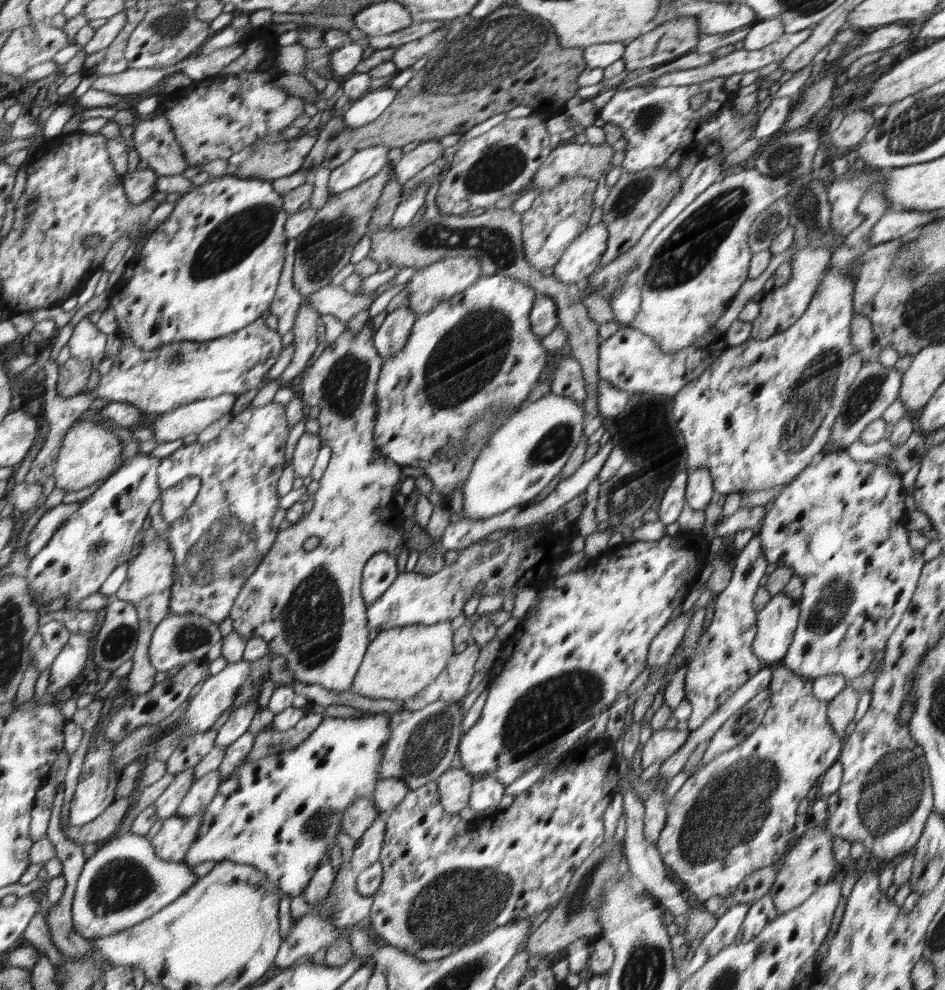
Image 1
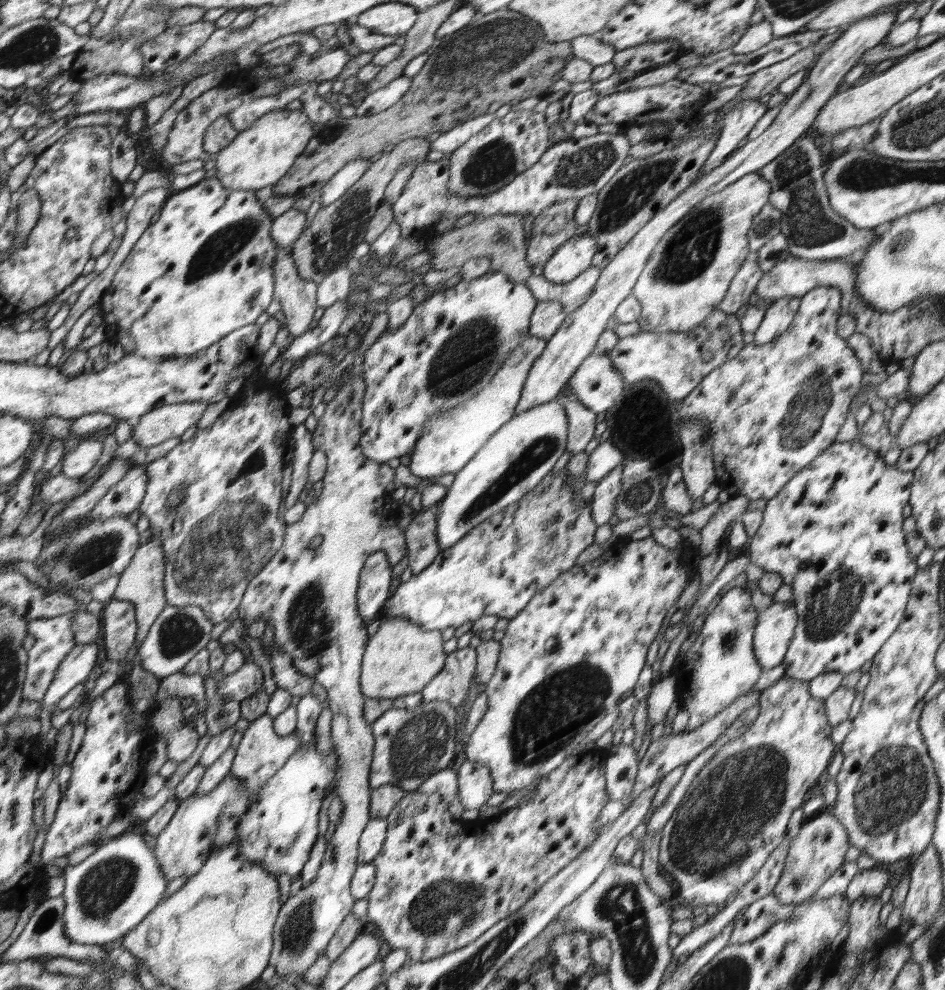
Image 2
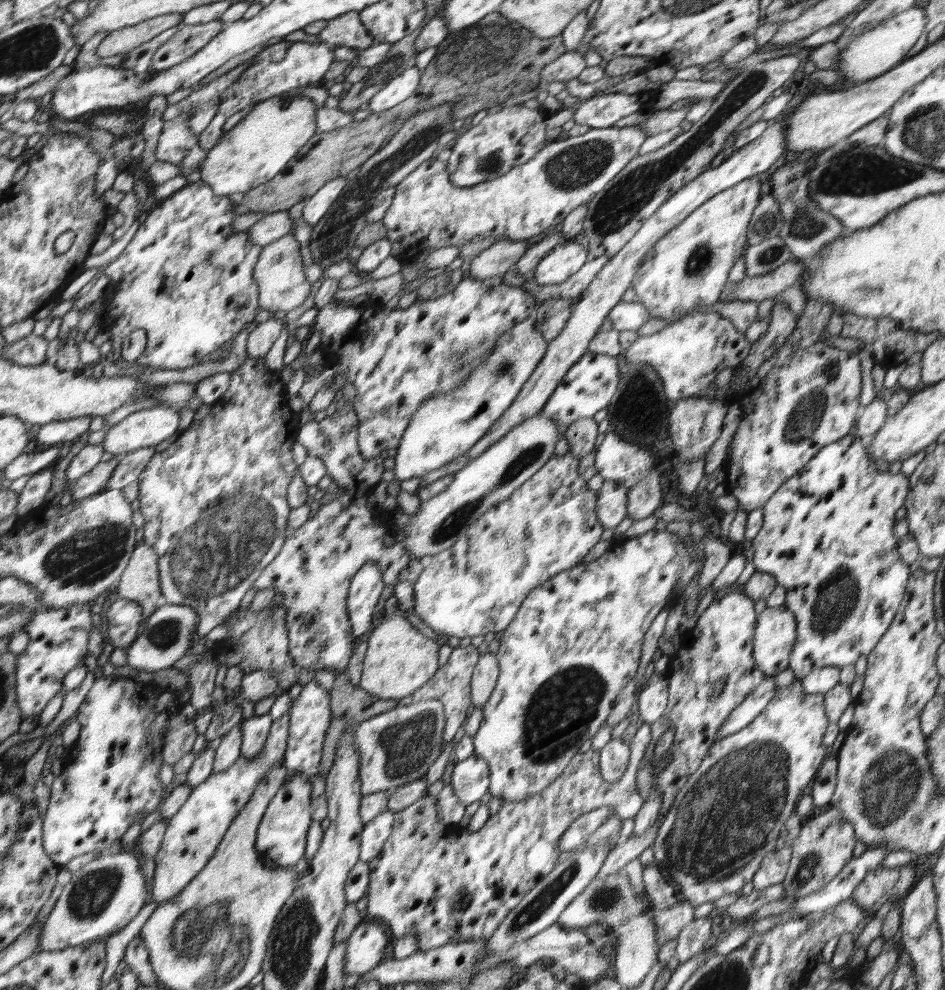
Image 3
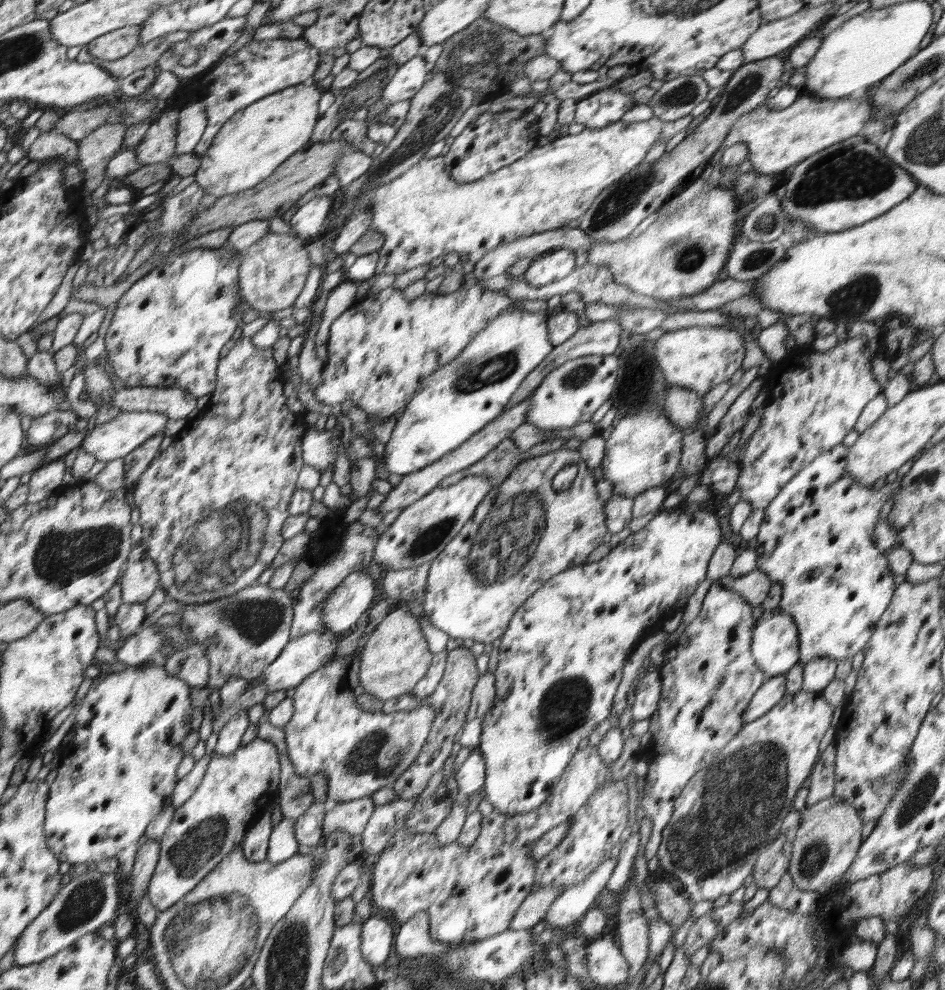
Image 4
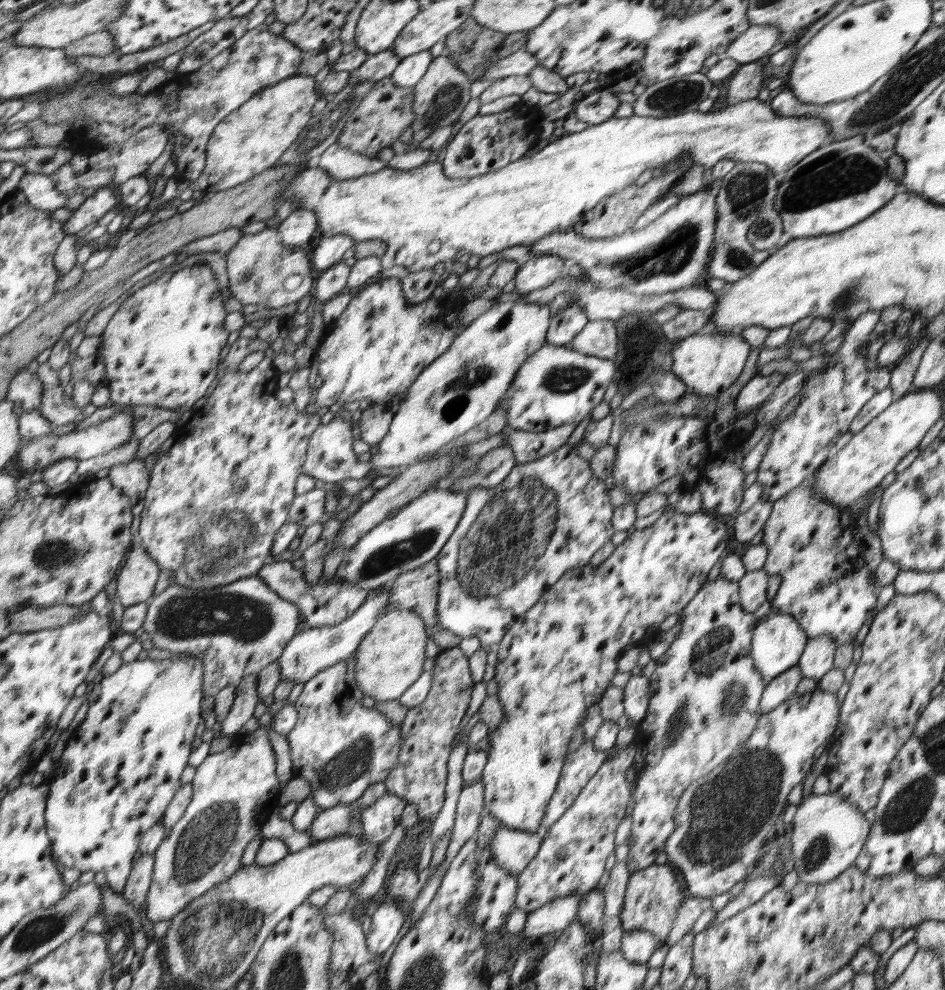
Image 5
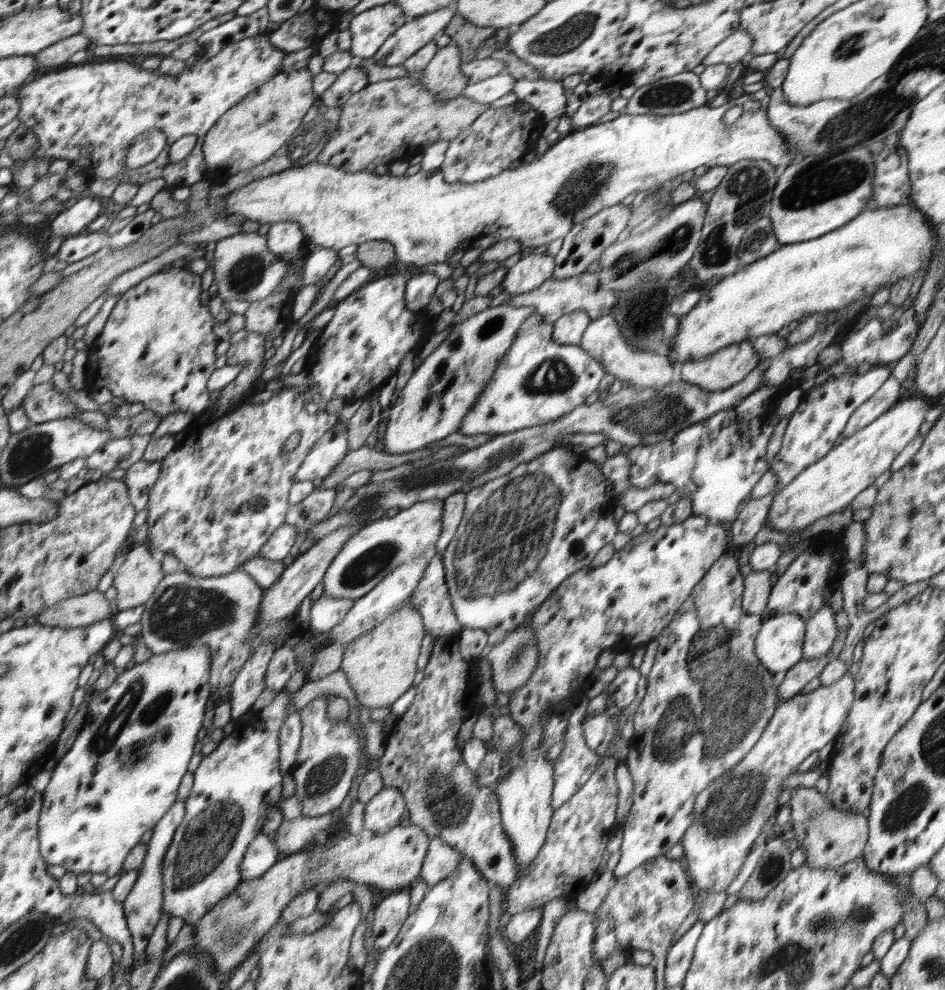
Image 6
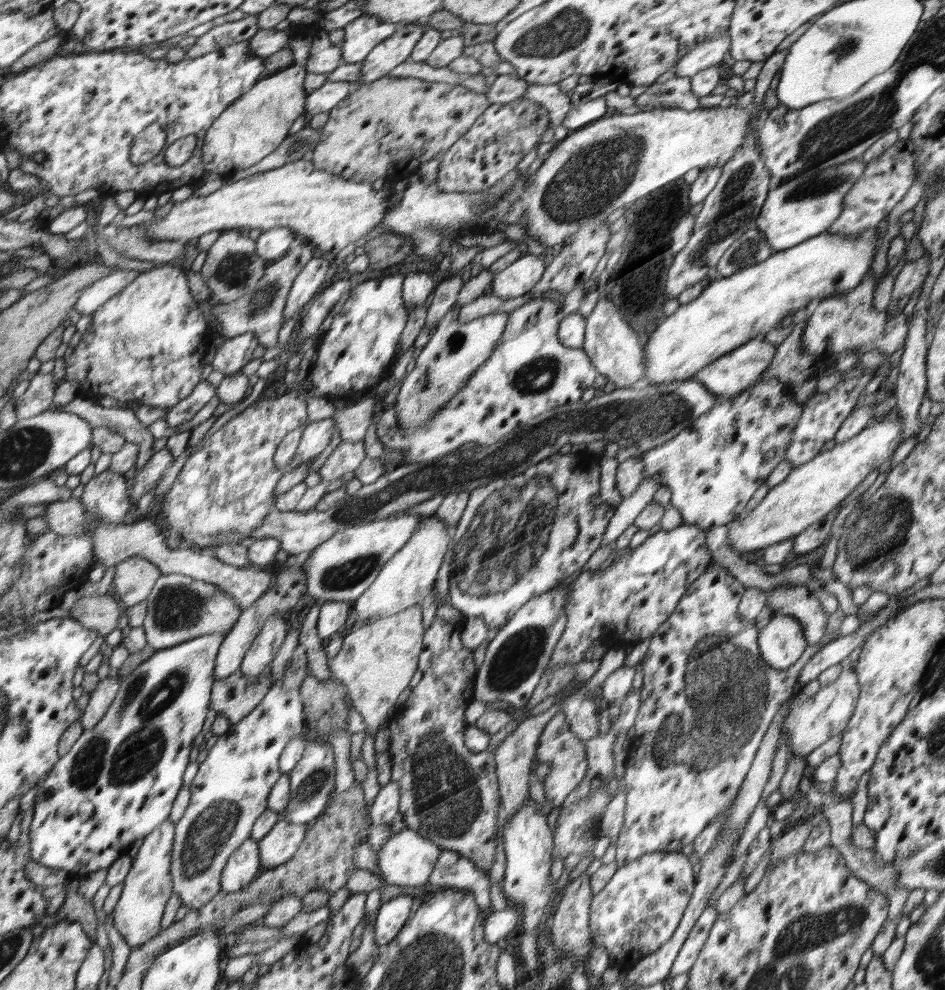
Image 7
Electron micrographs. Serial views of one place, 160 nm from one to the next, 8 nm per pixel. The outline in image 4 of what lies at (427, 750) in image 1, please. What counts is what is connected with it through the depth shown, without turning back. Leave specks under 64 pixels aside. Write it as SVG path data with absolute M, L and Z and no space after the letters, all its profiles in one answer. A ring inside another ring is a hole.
M336 657L308 675L296 687L293 715L283 728L286 733L284 748L296 775L310 778L324 772L328 777L326 809L392 786L416 762L432 732L436 716L436 709L423 703L416 709L388 714L362 710L352 692L344 690L347 666L345 657ZM392 748L396 748L396 754L388 758L386 754Z

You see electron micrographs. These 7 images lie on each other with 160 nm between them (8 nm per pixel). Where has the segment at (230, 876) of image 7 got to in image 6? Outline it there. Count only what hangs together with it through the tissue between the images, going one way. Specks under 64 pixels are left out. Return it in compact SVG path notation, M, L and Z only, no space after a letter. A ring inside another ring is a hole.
M258 833L241 862L241 880L262 876L280 858L271 835Z

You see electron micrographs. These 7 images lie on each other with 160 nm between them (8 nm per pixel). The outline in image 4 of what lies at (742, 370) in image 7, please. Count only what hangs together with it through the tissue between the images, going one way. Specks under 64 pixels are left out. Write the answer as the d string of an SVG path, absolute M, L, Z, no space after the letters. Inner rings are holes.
M693 326L665 332L654 344L656 361L669 387L680 387L690 389L699 395L705 395L720 382L726 382L734 376L734 373L741 368L742 360L746 352L743 336L738 331L730 330L722 326Z

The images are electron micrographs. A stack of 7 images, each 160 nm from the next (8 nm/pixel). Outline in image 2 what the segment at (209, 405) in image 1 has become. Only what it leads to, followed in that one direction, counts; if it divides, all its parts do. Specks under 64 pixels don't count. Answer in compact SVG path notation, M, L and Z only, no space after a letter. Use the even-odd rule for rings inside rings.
M192 401L186 403L167 404L164 407L150 411L146 415L139 417L138 424L134 425L131 431L131 438L137 440L141 448L162 444L169 438L179 437L187 428L195 425L202 416L208 401Z

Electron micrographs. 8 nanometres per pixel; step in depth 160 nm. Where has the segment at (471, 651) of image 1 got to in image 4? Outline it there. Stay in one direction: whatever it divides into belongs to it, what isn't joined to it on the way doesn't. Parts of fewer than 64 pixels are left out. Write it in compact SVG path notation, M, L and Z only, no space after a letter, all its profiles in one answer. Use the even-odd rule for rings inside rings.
M463 647L448 652L445 669L437 687L430 696L421 700L424 706L429 704L436 709L432 732L430 732L422 752L417 756L416 762L391 786L399 799L417 798L418 794L426 788L432 774L442 770L444 760L450 756L450 750L458 748L454 745L456 734L462 730L464 720L467 719L466 712L468 712L468 706L471 706L470 696L473 696L474 687L477 686L476 680L478 680L478 672L476 672L476 658L472 656L472 652Z

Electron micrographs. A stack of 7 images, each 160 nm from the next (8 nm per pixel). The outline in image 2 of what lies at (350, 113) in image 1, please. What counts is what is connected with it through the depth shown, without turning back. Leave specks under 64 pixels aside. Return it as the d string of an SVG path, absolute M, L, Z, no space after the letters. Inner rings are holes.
M400 76L392 80L388 85L376 90L364 98L362 104L356 109L356 117L373 115L392 105L396 105L408 93L410 89L411 80Z

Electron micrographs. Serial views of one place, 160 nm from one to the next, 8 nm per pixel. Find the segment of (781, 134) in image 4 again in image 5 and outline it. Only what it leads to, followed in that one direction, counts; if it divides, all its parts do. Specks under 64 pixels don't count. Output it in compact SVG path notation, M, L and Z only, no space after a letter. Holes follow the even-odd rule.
M752 99L717 111L693 110L667 117L614 116L596 126L588 125L580 132L560 134L530 158L523 157L501 170L474 178L451 179L445 175L440 161L406 171L389 167L348 180L336 180L314 165L298 175L281 198L282 202L295 198L300 209L316 212L322 237L347 234L353 236L356 243L368 239L382 240L388 246L380 258L382 271L403 266L409 273L414 273L433 268L449 258L460 258L468 252L482 258L512 246L537 243L556 231L566 231L568 226L580 223L586 212L592 211L603 198L634 184L644 171L659 167L664 170L668 163L680 156L692 155L694 165L703 166L705 170L712 169L720 160L730 159L764 164L771 172L785 174L821 148L828 136L829 128L821 118L780 116L770 105ZM433 240L440 240L440 249L430 254L428 246Z

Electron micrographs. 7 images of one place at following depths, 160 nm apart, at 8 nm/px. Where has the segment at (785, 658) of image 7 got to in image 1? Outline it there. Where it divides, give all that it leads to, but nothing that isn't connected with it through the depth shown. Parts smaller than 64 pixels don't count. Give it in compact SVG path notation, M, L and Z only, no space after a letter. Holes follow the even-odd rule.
M777 594L757 612L757 634L752 646L763 665L783 660L799 619L799 600Z

